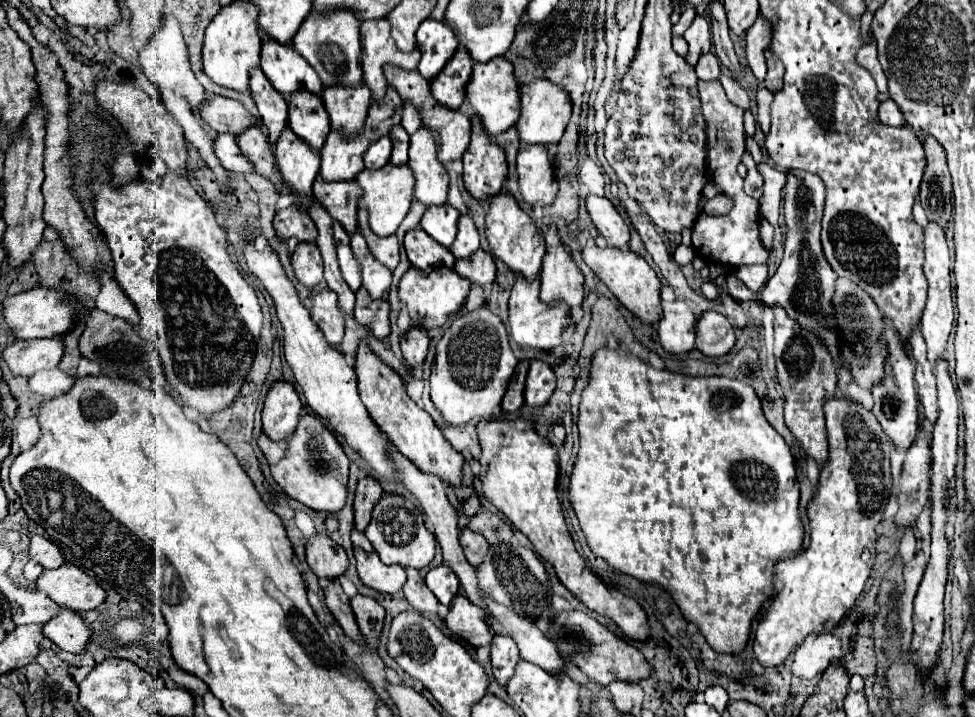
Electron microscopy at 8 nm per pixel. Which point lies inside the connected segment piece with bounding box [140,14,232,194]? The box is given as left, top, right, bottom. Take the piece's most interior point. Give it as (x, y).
(165, 60)

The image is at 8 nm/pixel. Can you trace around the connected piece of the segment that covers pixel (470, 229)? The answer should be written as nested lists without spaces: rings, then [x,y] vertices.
[[[464,214],[458,220],[458,236],[456,236],[454,244],[450,246],[450,252],[456,258],[468,258],[478,248],[480,248],[480,236],[478,236],[478,230],[474,226],[474,220]]]

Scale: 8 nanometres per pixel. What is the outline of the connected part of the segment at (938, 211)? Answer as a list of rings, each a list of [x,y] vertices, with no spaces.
[[[926,136],[924,152],[928,166],[924,170],[924,178],[920,184],[920,202],[926,210],[928,220],[936,222],[946,230],[952,222],[952,208],[950,212],[946,210],[946,200],[950,202],[950,206],[954,206],[950,172],[946,166],[946,152],[932,136]]]

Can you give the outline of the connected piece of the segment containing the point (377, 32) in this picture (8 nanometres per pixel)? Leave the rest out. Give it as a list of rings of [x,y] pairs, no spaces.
[[[364,20],[360,26],[362,34],[362,70],[364,82],[372,90],[374,100],[382,100],[386,94],[386,78],[384,78],[384,64],[394,64],[406,70],[414,70],[420,60],[418,48],[410,54],[398,52],[394,38],[390,36],[390,22],[382,20]]]

